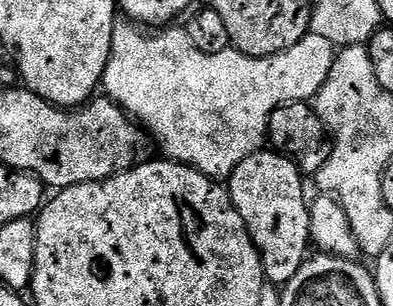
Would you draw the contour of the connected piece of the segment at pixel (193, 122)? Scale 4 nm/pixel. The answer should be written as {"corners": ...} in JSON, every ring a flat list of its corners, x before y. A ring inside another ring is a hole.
{"corners":[[132,21,114,23,104,94,148,132,164,158,185,163,218,181,228,181,241,161,266,146,271,113,282,103,309,103,317,98,335,58,333,43,312,33,304,35,291,49,283,49,283,53,251,57,232,49,210,55,199,53,181,25,166,26,158,30,158,35,144,35,141,31]]}

